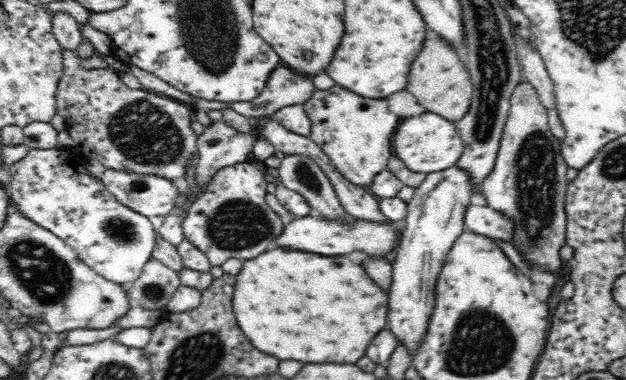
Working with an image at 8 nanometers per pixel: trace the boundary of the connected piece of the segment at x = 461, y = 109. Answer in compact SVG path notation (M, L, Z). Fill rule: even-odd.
M429 32L423 52L415 58L415 64L411 64L411 72L407 78L406 89L415 96L426 112L434 112L452 123L461 120L469 112L473 94L470 73L463 69L457 51L435 32Z

